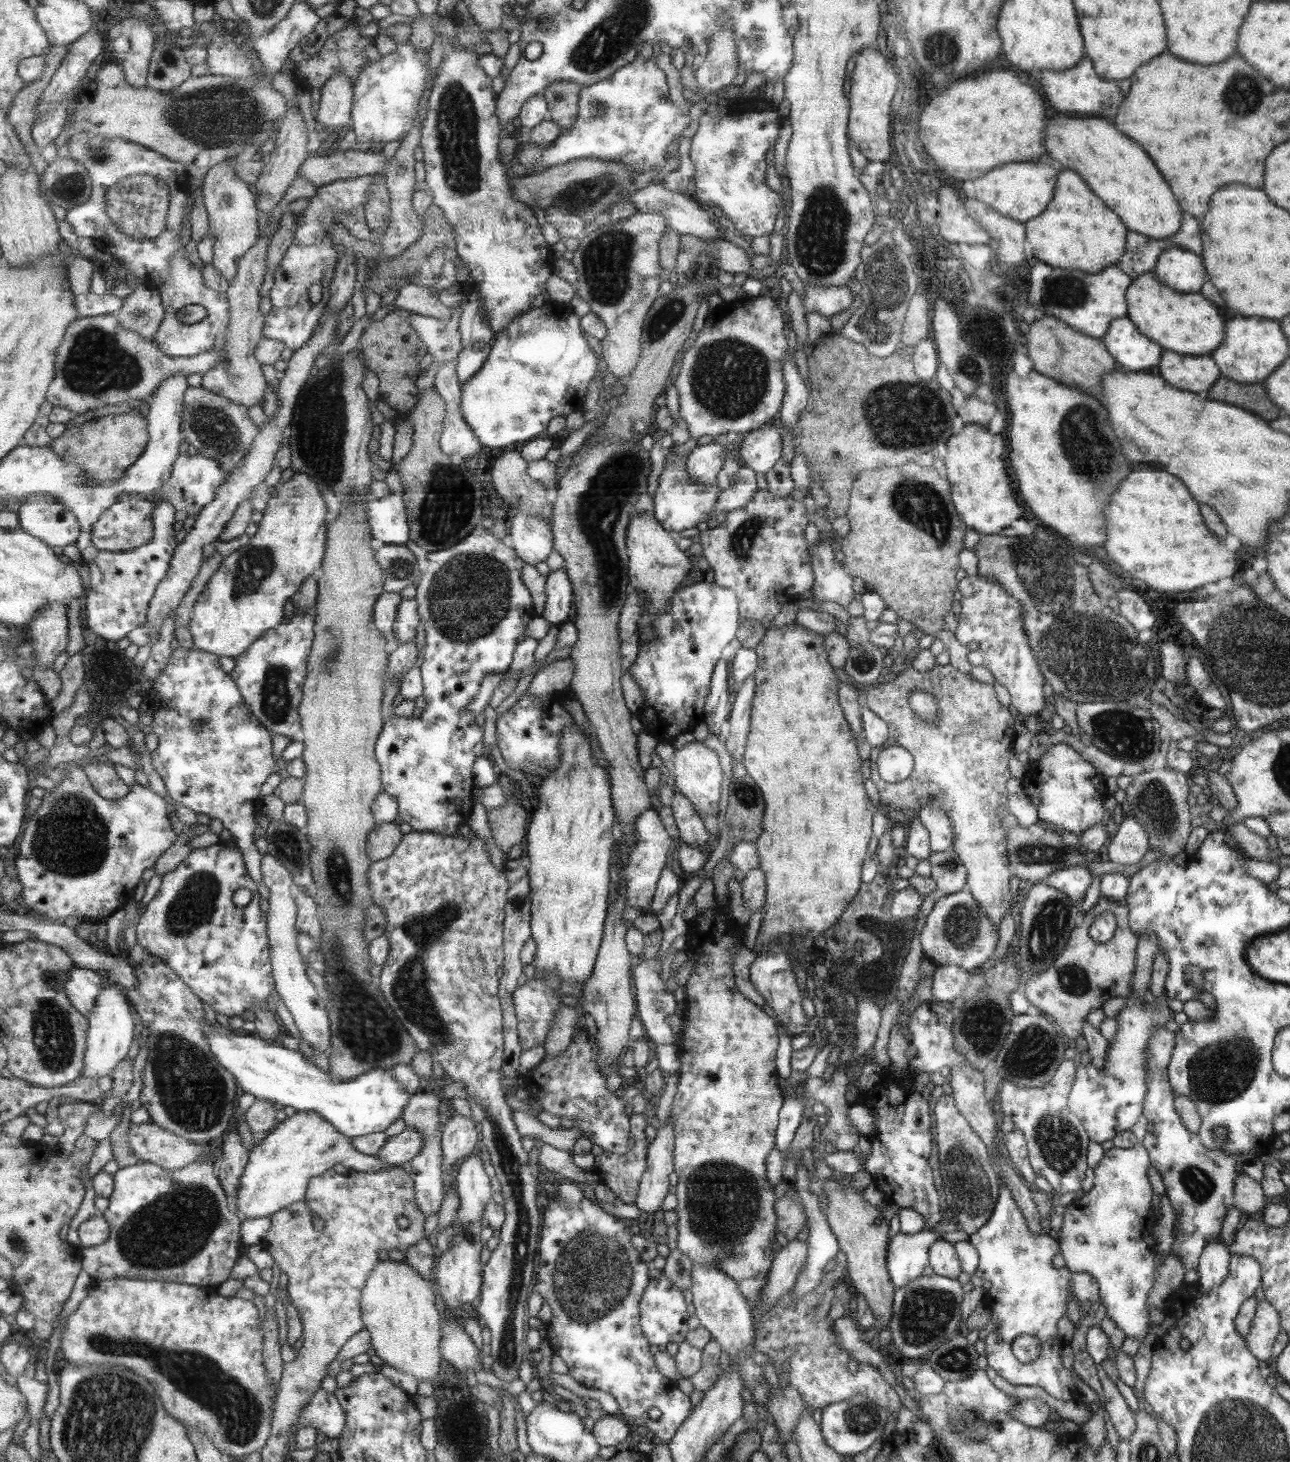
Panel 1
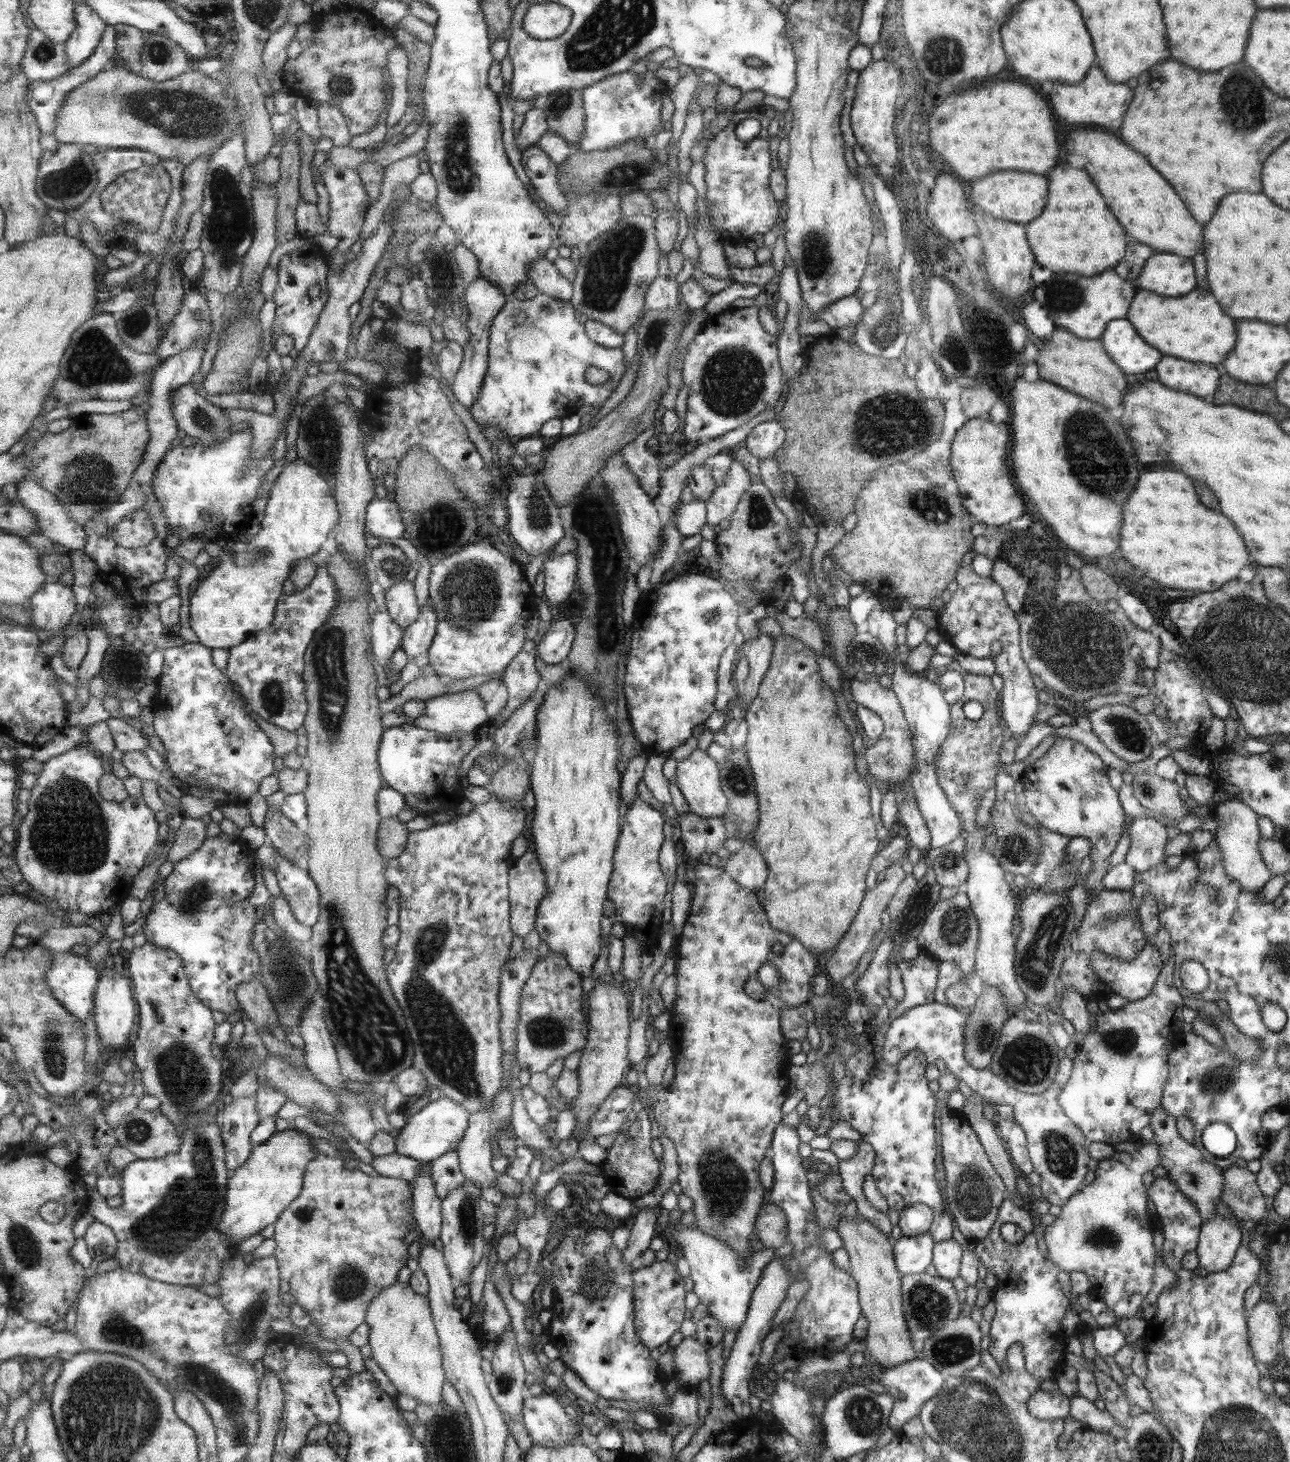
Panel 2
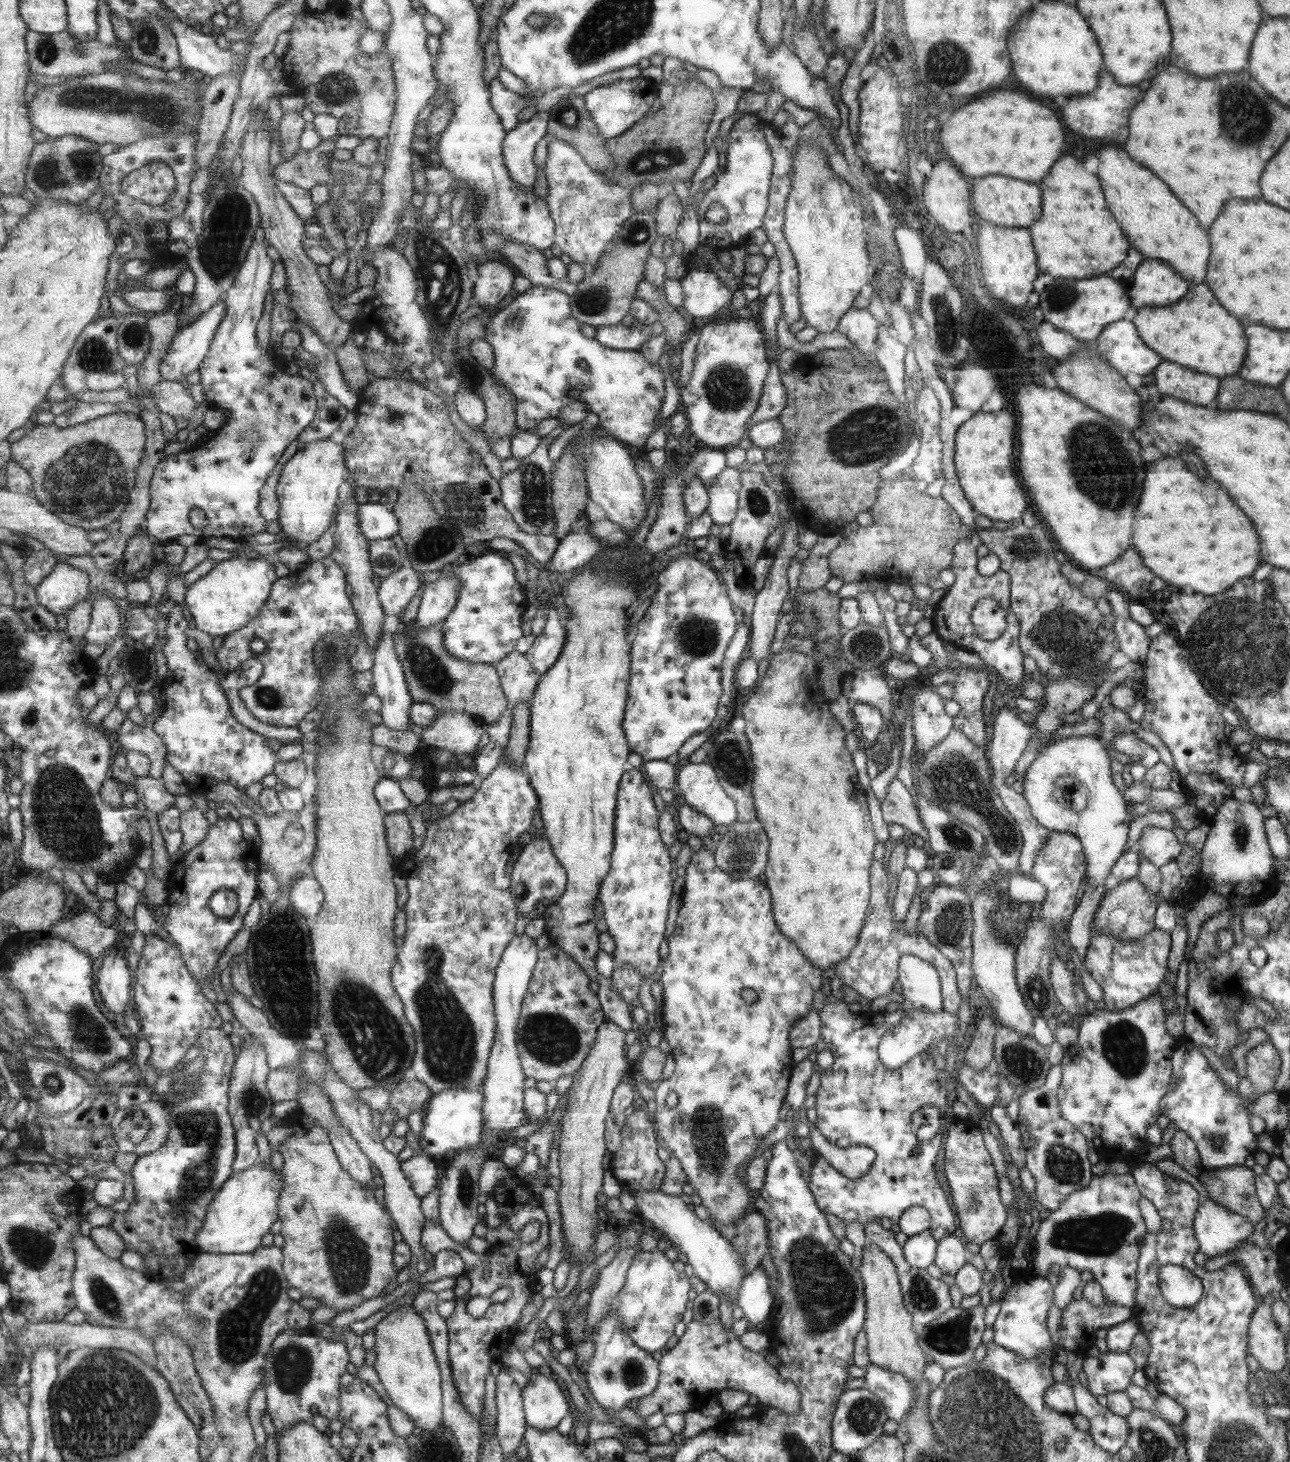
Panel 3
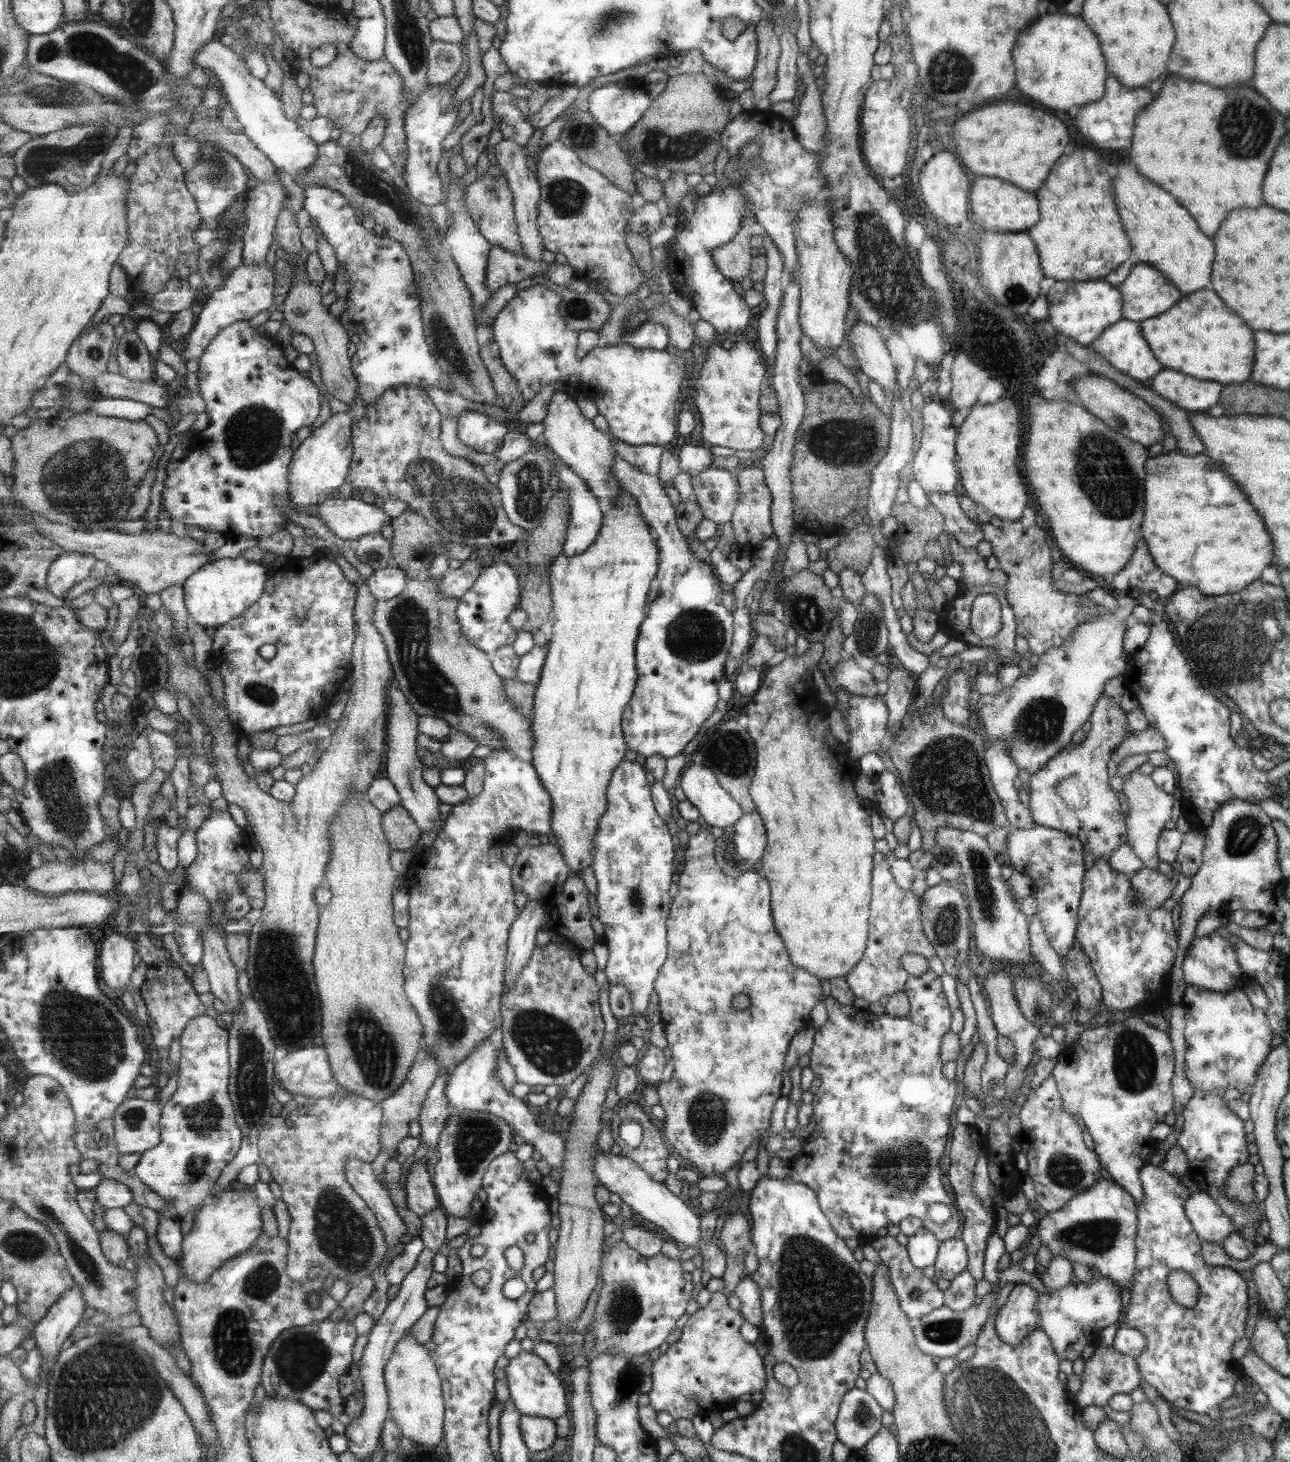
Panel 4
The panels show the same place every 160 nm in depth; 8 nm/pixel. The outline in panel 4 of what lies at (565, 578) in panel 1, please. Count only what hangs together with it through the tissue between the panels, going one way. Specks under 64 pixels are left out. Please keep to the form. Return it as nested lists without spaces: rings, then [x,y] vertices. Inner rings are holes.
[[[542,437],[535,441],[531,441],[533,447],[531,452],[541,452],[549,458],[551,462],[551,472],[554,476],[559,478],[559,484],[565,484],[565,488],[569,490],[569,506],[571,506],[571,519],[569,520],[568,537],[564,546],[564,555],[569,558],[585,554],[590,550],[591,546],[595,544],[599,538],[601,529],[603,527],[603,510],[599,506],[599,498],[597,498],[587,487],[587,481],[583,480],[577,473],[573,472],[567,464],[563,463],[557,455],[553,455],[553,450],[547,444],[544,444]]]

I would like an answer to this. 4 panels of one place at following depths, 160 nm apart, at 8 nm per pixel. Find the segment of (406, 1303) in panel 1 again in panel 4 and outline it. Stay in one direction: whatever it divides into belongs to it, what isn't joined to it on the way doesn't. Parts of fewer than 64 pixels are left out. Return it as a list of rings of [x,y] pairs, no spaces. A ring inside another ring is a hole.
[[[405,1335],[387,1363],[385,1378],[389,1391],[389,1418],[395,1422],[401,1435],[414,1444],[441,1445],[445,1436],[446,1400],[442,1376],[430,1346]]]

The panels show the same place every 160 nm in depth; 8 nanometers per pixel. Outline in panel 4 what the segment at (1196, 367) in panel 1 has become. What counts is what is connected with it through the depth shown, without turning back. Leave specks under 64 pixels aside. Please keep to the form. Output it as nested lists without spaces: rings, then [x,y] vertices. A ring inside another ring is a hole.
[[[1163,368],[1151,378],[1151,390],[1161,398],[1175,403],[1179,408],[1194,413],[1215,408],[1221,394],[1221,386],[1215,382],[1195,380],[1175,370]]]

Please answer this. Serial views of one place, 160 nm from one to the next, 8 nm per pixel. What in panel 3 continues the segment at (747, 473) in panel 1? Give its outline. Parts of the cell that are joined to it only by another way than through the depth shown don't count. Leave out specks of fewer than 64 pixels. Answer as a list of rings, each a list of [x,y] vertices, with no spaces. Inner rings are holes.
[[[726,467],[707,489],[708,506],[706,513],[715,525],[730,525],[735,517],[737,492],[741,492],[739,472],[735,468]]]

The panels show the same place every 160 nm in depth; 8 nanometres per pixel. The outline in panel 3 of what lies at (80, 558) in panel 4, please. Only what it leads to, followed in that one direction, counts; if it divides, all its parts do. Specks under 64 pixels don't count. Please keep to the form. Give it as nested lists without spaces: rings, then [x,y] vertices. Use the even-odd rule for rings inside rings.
[[[60,562],[51,575],[36,588],[39,604],[54,616],[66,615],[80,602],[90,598],[89,574],[76,566]]]

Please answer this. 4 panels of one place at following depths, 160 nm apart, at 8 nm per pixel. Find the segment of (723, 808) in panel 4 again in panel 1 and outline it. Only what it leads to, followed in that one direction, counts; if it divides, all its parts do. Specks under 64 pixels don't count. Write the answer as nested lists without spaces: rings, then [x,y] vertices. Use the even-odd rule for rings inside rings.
[[[691,741],[674,750],[672,761],[673,772],[671,774],[675,791],[679,791],[693,805],[710,836],[718,838],[720,830],[717,830],[715,814],[717,814],[717,800],[720,797],[719,786],[721,786],[723,772],[719,768],[715,752],[712,749],[705,748],[703,743]]]

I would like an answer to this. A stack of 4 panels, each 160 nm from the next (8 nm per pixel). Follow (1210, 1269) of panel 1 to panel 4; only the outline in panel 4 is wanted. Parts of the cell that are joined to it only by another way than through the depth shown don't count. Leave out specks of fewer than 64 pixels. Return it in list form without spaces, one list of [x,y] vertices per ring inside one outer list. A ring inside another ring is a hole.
[[[1190,1191],[1183,1208],[1201,1242],[1221,1244],[1229,1235],[1236,1232],[1239,1234],[1239,1230],[1236,1230],[1231,1219],[1213,1201],[1207,1193]]]

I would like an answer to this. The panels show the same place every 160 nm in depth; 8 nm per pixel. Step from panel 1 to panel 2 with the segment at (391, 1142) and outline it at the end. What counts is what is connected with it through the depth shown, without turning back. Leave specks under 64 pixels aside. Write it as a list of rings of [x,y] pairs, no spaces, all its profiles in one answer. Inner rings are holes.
[[[441,1095],[409,1117],[408,1123],[397,1136],[396,1152],[421,1162],[431,1163],[443,1156],[443,1153],[459,1148],[470,1125],[470,1116],[470,1112],[462,1104]]]

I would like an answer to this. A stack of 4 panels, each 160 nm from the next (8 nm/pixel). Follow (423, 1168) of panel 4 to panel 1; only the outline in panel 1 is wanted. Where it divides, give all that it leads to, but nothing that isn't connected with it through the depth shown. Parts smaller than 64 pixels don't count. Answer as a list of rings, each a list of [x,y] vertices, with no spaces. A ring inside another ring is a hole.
[[[298,1111],[279,1122],[254,1148],[251,1150],[250,1161],[242,1178],[240,1191],[235,1198],[233,1207],[241,1219],[269,1218],[276,1212],[285,1210],[293,1204],[305,1201],[311,1179],[332,1171],[337,1164],[344,1165],[350,1172],[375,1172],[381,1170],[386,1162],[382,1162],[377,1155],[368,1156],[354,1147],[352,1138],[345,1136],[318,1112]]]

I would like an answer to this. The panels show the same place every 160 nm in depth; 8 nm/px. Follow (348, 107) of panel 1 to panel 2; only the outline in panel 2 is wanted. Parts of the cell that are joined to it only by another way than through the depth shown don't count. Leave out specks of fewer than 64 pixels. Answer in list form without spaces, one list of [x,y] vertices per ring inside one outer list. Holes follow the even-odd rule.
[[[337,104],[318,105],[319,128],[323,136],[333,139],[335,147],[349,146],[353,140],[353,133],[349,128],[345,114]]]

